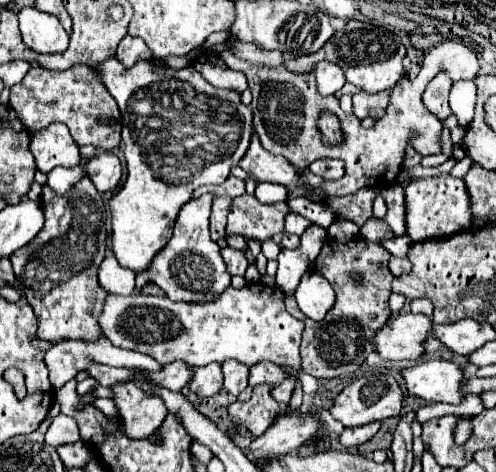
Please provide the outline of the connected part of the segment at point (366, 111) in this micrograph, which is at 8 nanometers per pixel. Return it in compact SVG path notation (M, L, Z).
M389 90L377 92L377 94L367 94L359 92L353 96L353 112L359 120L363 118L383 118L385 110L389 106Z

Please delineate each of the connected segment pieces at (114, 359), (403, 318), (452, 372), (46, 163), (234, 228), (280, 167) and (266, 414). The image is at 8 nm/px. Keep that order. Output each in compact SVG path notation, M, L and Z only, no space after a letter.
M101 338L99 342L81 342L81 340L61 340L57 342L47 354L45 354L45 364L49 368L49 380L53 384L55 390L59 390L67 380L71 380L79 370L85 370L89 360L95 360L99 364L107 364L107 366L123 366L123 368L141 368L141 370L163 370L163 366L153 358L153 356L145 356L145 354L137 354L131 350L121 350L115 348L109 340Z
M401 314L391 318L383 330L375 334L377 352L385 360L417 362L423 354L423 342L433 332L433 320L423 314Z
M429 360L405 368L401 374L405 378L405 386L409 388L409 392L427 402L457 404L465 398L463 368L455 362Z
M59 122L33 132L29 148L35 156L37 168L43 172L53 170L55 166L79 166L83 160L77 142L73 142L69 130Z
M243 194L233 198L227 216L227 236L241 234L265 242L275 234L283 232L283 218L289 212L285 202L261 204L255 196Z
M253 134L251 138L251 146L247 150L247 154L243 156L243 160L239 162L239 166L249 172L251 176L255 176L259 182L277 182L283 186L297 186L299 178L297 178L297 170L281 156L269 154L257 134Z
M261 384L253 388L253 398L249 402L229 404L229 416L237 426L245 426L253 436L263 434L273 418L279 414L279 404L269 396L273 386Z

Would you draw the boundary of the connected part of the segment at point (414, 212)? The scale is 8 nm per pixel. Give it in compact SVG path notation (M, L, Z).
M451 174L411 180L409 186L405 188L405 204L407 204L407 236L413 242L447 238L461 230L471 228L473 224L469 190L461 178L455 178Z

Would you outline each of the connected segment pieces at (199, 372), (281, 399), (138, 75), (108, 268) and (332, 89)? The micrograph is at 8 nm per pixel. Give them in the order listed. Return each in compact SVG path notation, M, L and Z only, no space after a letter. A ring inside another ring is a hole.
M213 362L209 366L197 368L193 380L189 382L189 388L197 392L197 396L215 396L223 388L223 374L221 374L221 364Z
M287 378L285 382L281 382L279 386L275 386L273 390L271 390L271 396L279 402L279 404L289 404L289 400L291 400L291 392L293 392L293 386L295 386L295 380L293 378Z
M117 58L105 60L101 66L97 66L97 72L101 74L101 80L111 96L117 100L125 118L129 118L127 106L133 90L141 90L141 86L153 86L153 82L161 82L161 78L165 78L165 70L151 62L137 62L133 68L123 68Z
M109 254L101 266L99 266L99 284L109 292L109 294L121 294L127 296L133 292L135 286L135 272L121 268L117 258Z
M319 62L315 68L315 76L317 76L317 90L323 96L335 94L345 84L345 74L335 62Z

